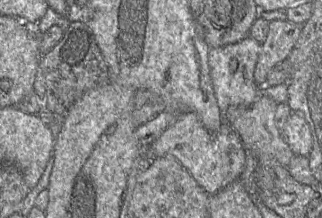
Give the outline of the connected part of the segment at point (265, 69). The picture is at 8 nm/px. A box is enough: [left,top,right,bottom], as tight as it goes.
[254,19,302,86]

